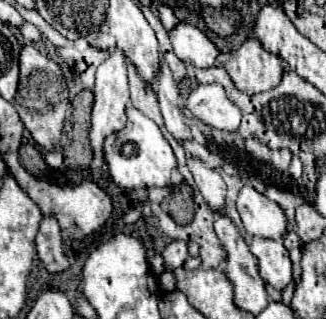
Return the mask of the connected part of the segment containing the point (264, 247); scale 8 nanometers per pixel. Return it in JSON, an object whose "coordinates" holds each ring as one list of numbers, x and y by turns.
{"coordinates":[[254,238,250,252,256,256,260,276,266,284,276,290,284,290,292,282,292,262,282,240]]}

